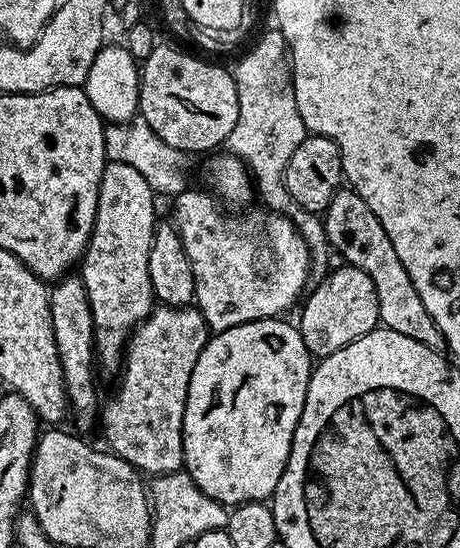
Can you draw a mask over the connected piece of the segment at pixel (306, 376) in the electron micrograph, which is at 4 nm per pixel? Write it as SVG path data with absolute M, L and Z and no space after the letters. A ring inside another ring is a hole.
M275 317L272 319L257 319L244 325L236 325L232 329L224 329L211 334L207 338L204 349L196 361L196 369L192 369L192 381L188 381L188 397L184 405L184 457L182 458L184 469L200 485L212 501L222 503L227 509L233 509L239 503L260 503L269 500L274 494L276 485L286 468L286 462L290 456L290 446L296 433L296 425L300 421L300 413L304 409L304 401L310 384L310 373L312 370L312 356L306 348L304 337L299 333L293 322L285 323L285 318Z

